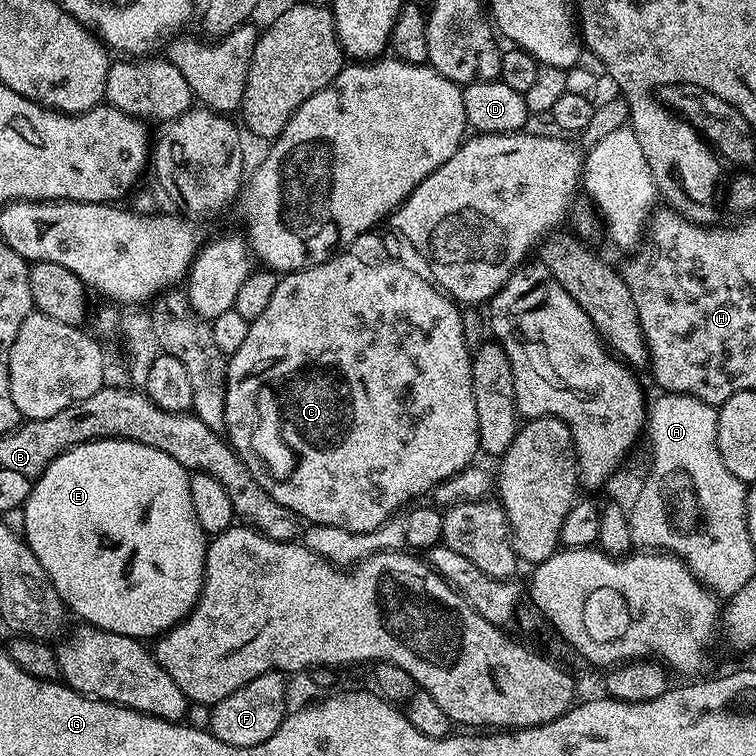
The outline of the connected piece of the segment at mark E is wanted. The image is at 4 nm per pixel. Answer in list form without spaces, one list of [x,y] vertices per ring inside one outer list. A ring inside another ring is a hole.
[[[91,440],[85,444],[79,444],[66,450],[58,458],[54,458],[50,466],[46,466],[46,470],[32,487],[28,499],[24,501],[22,511],[24,541],[30,546],[34,558],[42,562],[42,570],[46,570],[54,590],[58,590],[58,594],[63,598],[65,609],[71,615],[73,612],[74,615],[81,616],[79,619],[83,623],[114,634],[126,634],[144,642],[147,641],[147,636],[159,637],[181,620],[185,620],[191,614],[192,607],[200,601],[210,536],[202,530],[194,514],[194,502],[190,498],[190,473],[187,468],[174,462],[170,454],[162,454],[162,450],[154,450],[154,446],[146,446],[142,442],[133,440]]]

